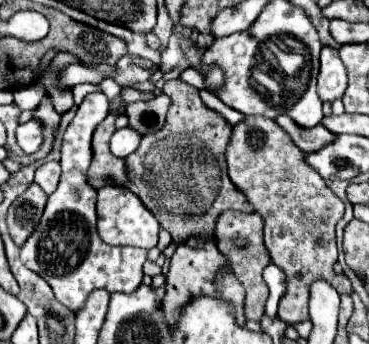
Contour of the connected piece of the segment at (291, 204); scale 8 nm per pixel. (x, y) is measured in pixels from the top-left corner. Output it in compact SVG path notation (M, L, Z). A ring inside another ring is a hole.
M249 116L245 122L233 128L233 138L227 148L227 166L233 184L251 200L257 214L265 220L265 246L271 254L271 260L285 272L287 276L287 292L279 302L279 318L287 324L297 324L309 318L307 302L309 302L309 286L315 280L327 280L337 292L351 294L351 280L345 274L337 274L333 270L337 262L337 246L335 246L335 224L343 216L343 202L325 186L323 178L305 162L305 154L295 148L291 136L275 122L259 116Z

